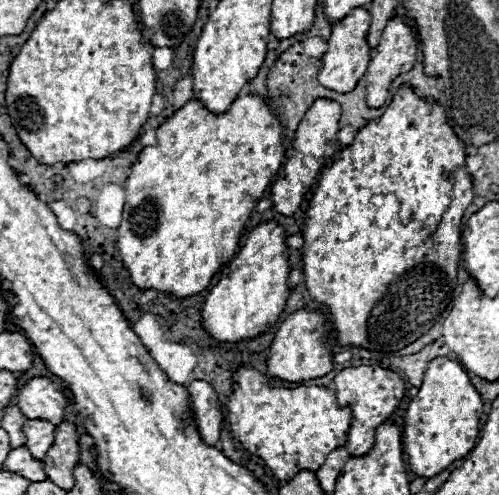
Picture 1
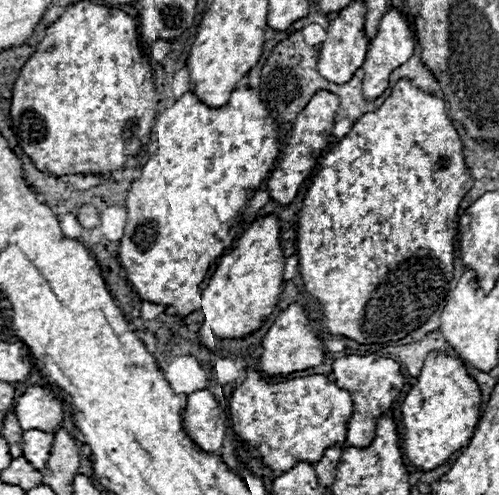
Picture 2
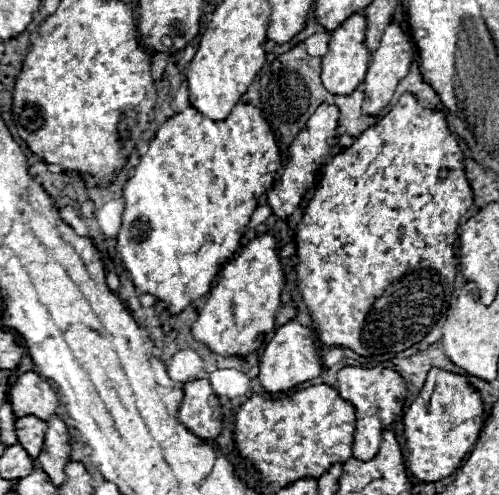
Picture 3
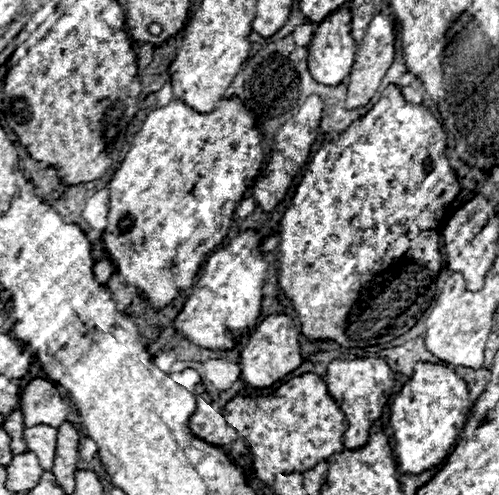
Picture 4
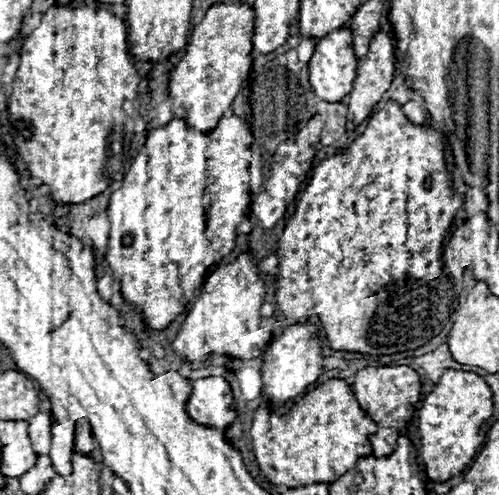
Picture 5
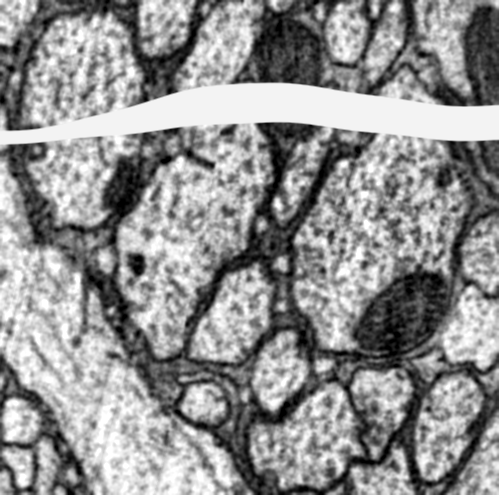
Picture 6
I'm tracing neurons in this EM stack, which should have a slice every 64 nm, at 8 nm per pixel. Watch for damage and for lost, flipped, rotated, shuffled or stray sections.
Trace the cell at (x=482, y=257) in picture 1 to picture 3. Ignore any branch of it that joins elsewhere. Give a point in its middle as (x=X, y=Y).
(x=488, y=244)

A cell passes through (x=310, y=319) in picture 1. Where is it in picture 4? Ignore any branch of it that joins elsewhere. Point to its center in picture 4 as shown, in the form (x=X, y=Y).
(x=273, y=352)

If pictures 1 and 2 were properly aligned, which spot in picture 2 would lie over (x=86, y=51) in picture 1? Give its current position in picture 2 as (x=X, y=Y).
(x=88, y=62)

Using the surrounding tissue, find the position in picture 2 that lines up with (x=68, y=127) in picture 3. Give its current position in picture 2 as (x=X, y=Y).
(x=70, y=138)

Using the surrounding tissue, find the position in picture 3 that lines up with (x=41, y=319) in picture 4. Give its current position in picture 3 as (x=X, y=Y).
(x=27, y=309)

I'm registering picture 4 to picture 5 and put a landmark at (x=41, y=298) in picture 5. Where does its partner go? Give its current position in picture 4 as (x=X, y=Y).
(x=67, y=303)

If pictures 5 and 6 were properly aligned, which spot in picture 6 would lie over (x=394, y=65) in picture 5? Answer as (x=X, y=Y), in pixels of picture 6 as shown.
(x=409, y=26)

